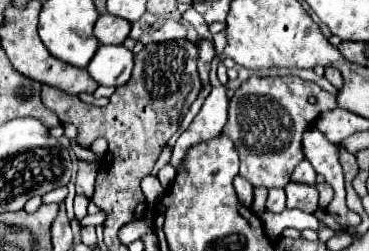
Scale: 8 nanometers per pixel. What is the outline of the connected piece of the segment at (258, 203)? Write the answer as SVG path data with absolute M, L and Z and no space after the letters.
M254 188L254 202L252 202L252 210L254 210L258 216L262 216L262 214L266 212L266 208L264 208L264 204L266 204L266 194L268 194L266 188Z

